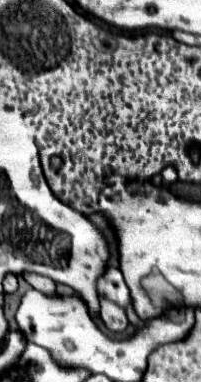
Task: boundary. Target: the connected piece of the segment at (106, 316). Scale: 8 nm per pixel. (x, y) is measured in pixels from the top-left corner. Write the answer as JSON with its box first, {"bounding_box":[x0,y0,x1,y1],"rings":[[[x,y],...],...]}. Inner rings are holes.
{"bounding_box":[99,297,129,333],"rings":[[[101,297],[101,311],[99,311],[99,313],[101,313],[103,323],[105,323],[107,329],[111,329],[111,331],[121,333],[121,331],[125,331],[127,325],[129,325],[129,319],[127,319],[127,315],[125,315],[125,309],[119,307],[117,303],[109,301],[107,297]]]}

